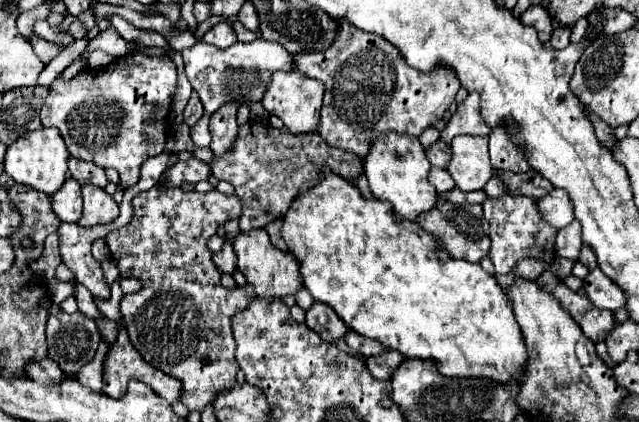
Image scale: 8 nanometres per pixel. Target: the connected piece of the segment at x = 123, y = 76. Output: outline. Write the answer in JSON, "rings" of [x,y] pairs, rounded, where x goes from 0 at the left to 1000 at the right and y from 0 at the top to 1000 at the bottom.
{"rings":[[[207,121],[194,135],[182,135],[169,159],[160,159],[160,164],[138,164],[138,168],[128,168],[122,173],[116,187],[103,192],[103,187],[88,187],[81,201],[78,201],[78,225],[72,230],[69,249],[66,249],[66,263],[63,263],[63,282],[66,282],[66,301],[88,301],[94,310],[94,320],[100,325],[103,334],[103,353],[113,372],[119,377],[128,377],[128,382],[144,382],[150,386],[153,396],[178,396],[185,410],[188,410],[188,443],[191,448],[200,448],[207,438],[213,438],[219,429],[219,396],[222,386],[232,377],[232,372],[241,372],[241,367],[250,367],[254,363],[254,306],[250,296],[260,296],[260,287],[254,287],[254,273],[266,273],[269,268],[269,230],[272,230],[272,216],[275,216],[275,154],[266,135],[235,135],[228,126],[216,126],[216,121]]]}

